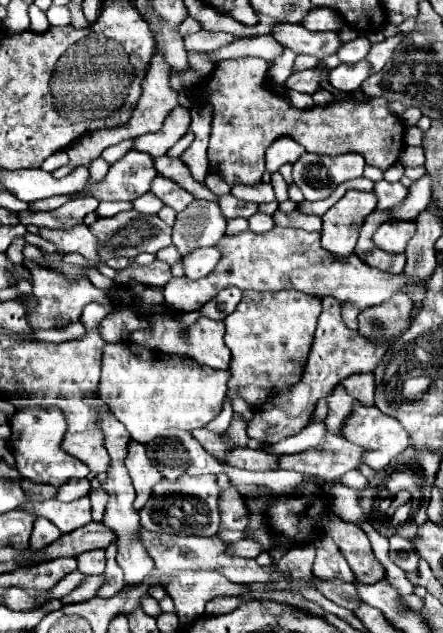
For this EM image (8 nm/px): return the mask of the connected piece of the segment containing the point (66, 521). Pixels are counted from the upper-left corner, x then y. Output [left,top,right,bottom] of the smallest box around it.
[19,496,91,534]

